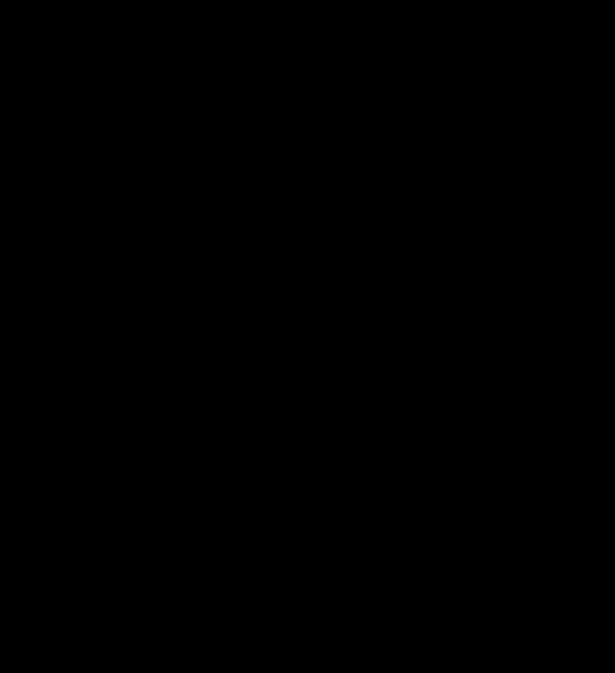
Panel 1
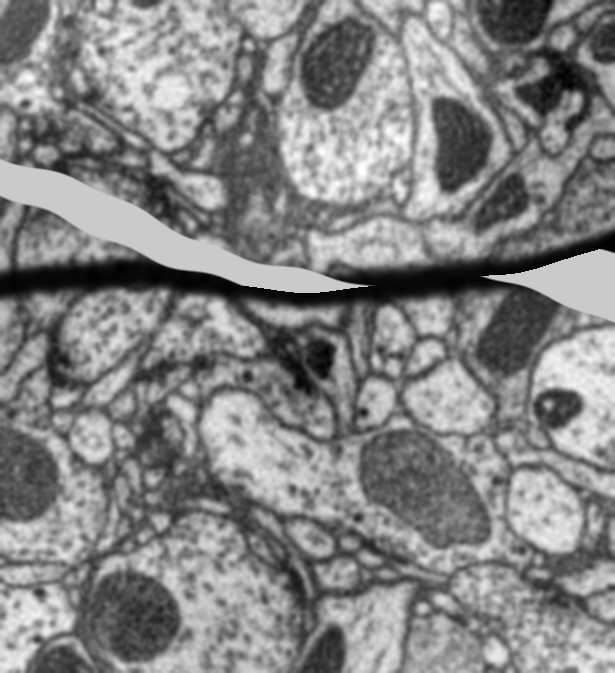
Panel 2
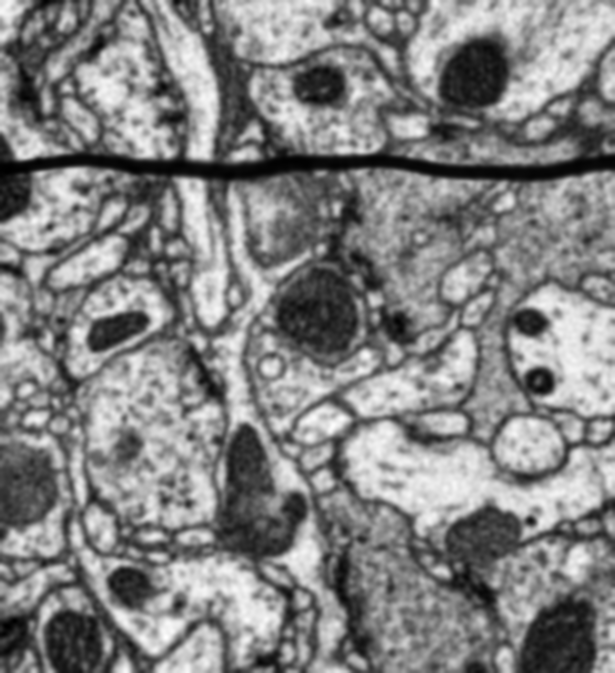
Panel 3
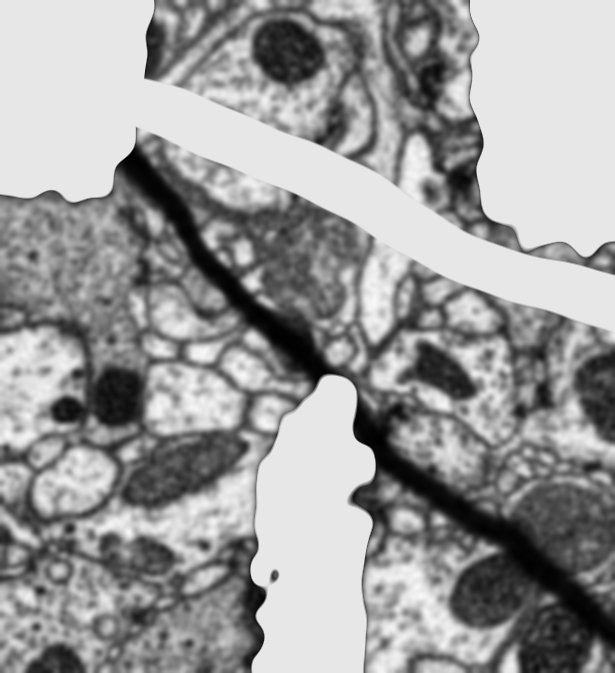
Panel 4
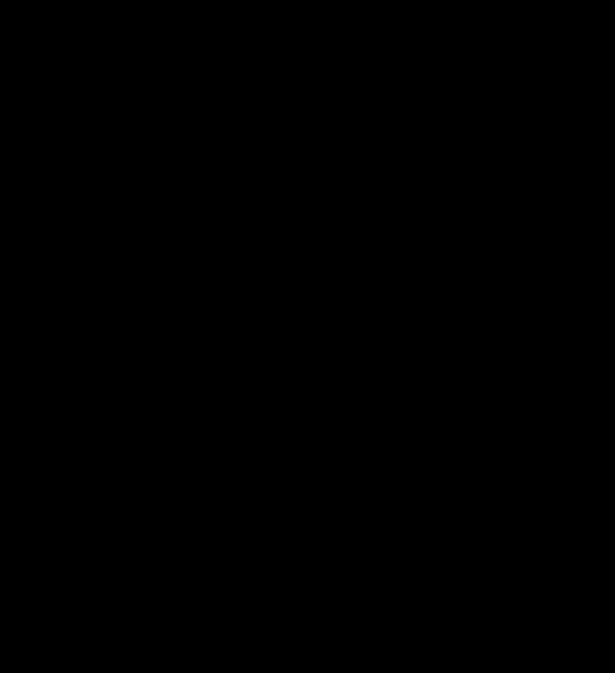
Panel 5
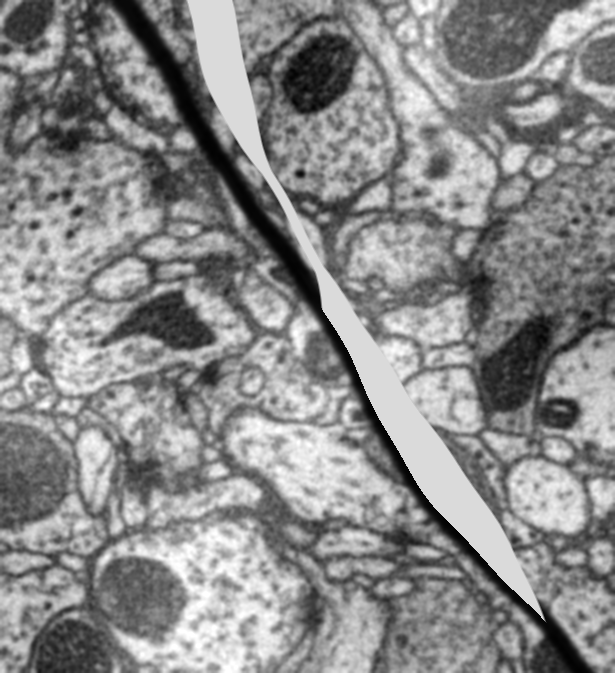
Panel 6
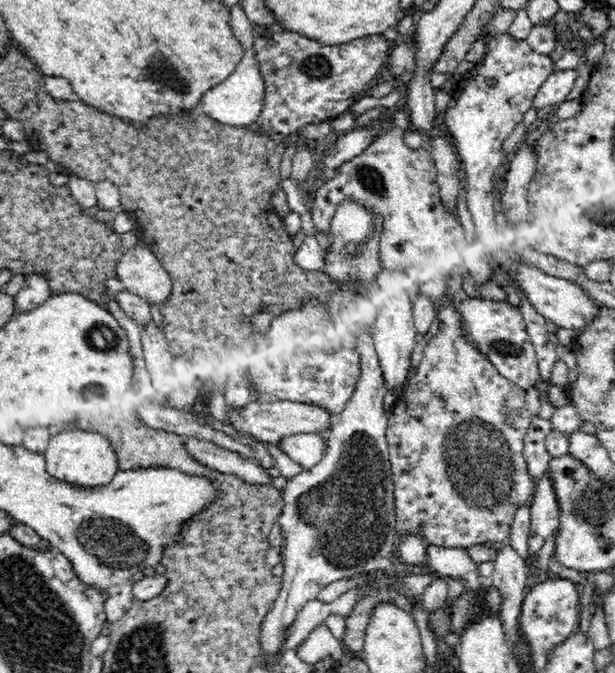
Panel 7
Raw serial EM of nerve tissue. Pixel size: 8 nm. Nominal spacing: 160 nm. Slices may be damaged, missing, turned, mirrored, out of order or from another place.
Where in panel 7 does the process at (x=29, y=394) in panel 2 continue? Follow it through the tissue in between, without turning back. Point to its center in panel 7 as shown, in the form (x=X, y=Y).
(x=592, y=539)

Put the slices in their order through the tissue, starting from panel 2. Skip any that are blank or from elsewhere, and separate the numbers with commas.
2, 6, 4, 3, 7

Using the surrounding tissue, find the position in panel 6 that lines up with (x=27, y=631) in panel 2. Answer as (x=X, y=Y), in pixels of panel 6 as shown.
(x=34, y=616)

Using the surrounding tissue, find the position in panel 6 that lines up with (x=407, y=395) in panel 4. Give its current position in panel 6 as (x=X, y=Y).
(x=170, y=355)

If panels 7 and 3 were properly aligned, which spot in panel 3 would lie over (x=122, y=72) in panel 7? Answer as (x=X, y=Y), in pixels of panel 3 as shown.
(x=499, y=95)

